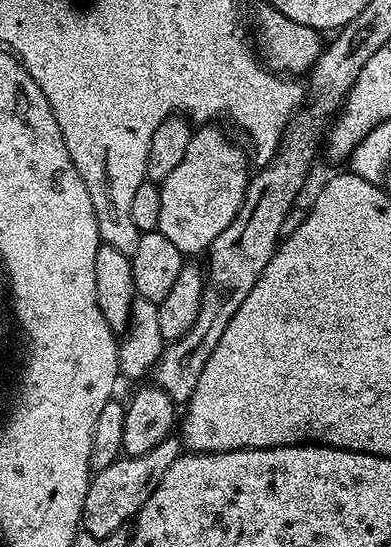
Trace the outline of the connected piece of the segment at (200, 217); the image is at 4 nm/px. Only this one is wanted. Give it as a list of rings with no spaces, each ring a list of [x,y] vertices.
[[[214,125],[197,128],[180,164],[160,183],[161,205],[158,231],[190,256],[205,252],[217,235],[232,223],[243,203],[250,178],[249,160]]]

